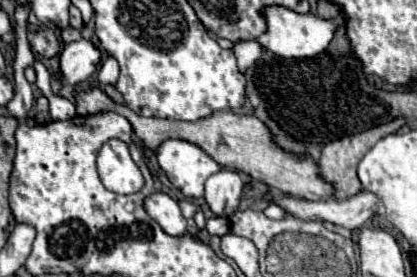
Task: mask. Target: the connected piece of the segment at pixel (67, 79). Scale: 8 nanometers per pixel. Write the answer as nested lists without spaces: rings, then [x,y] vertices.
[[[77,40],[65,44],[59,55],[60,80],[63,84],[79,84],[97,72],[101,52],[89,40]]]

